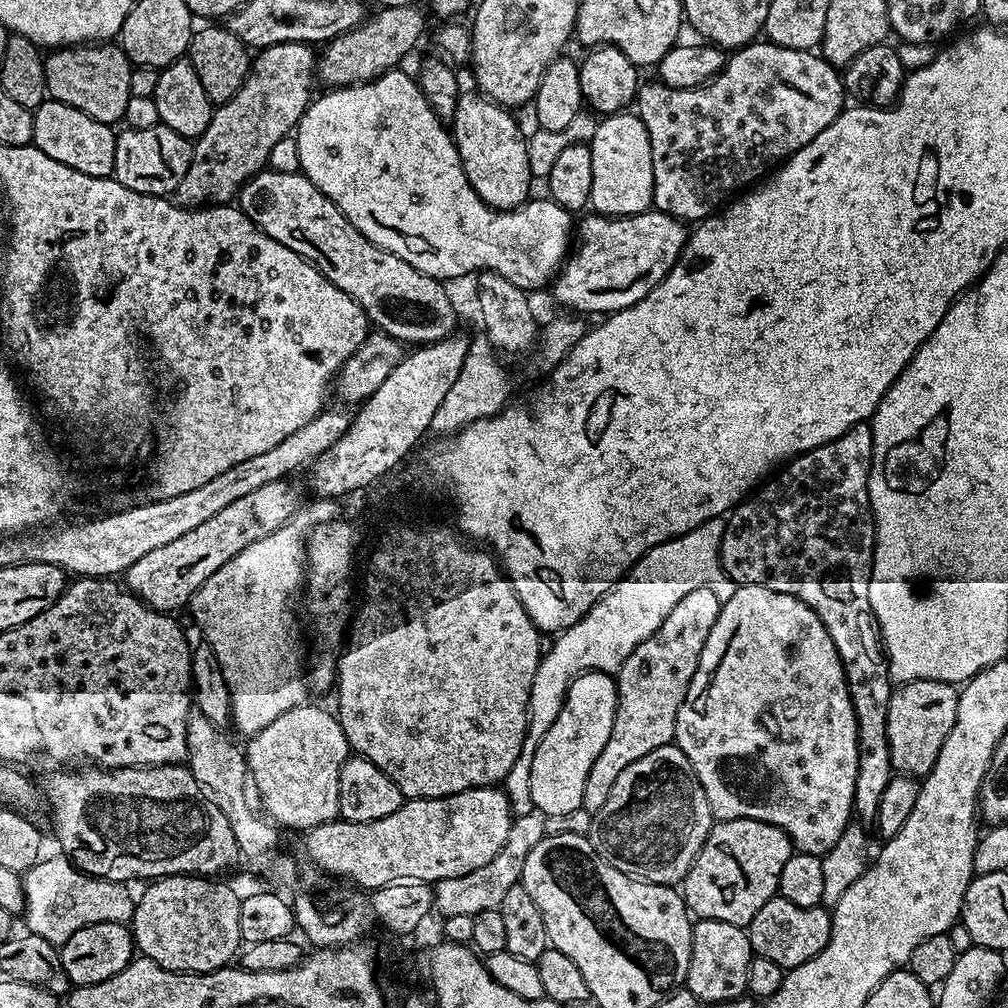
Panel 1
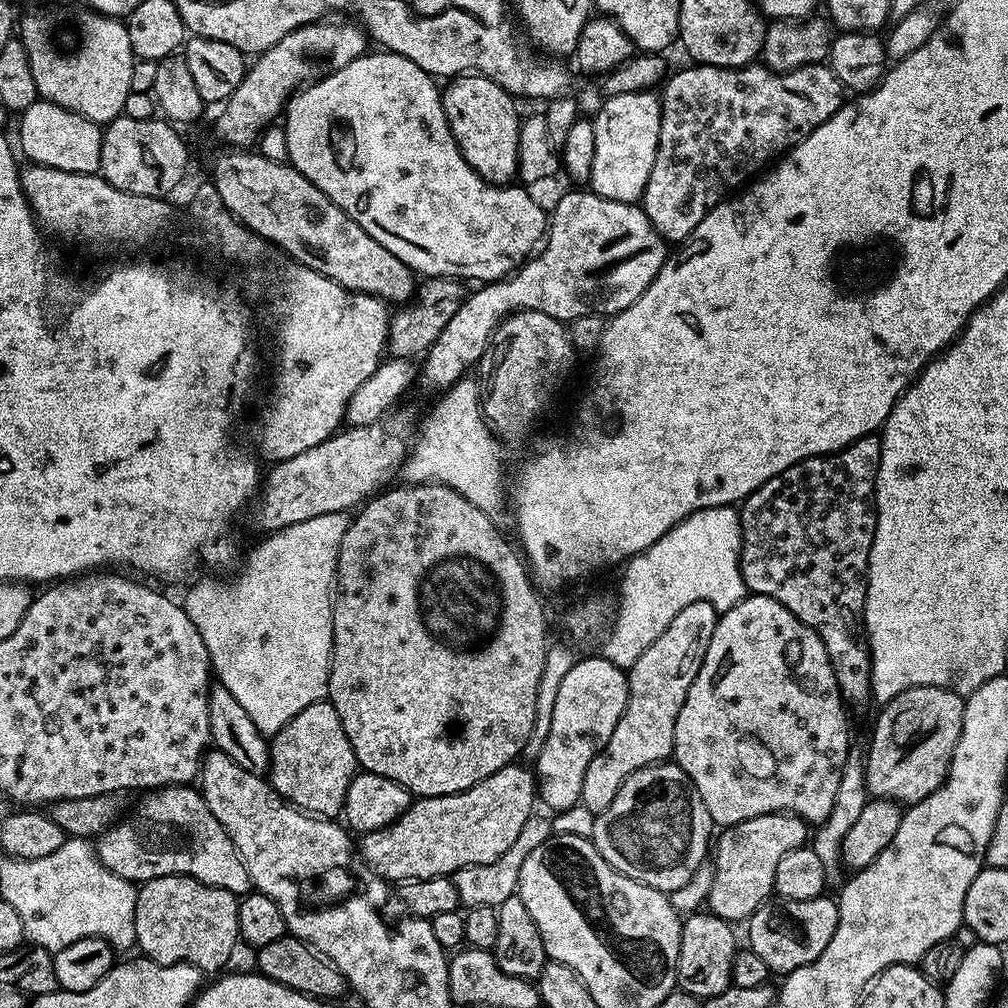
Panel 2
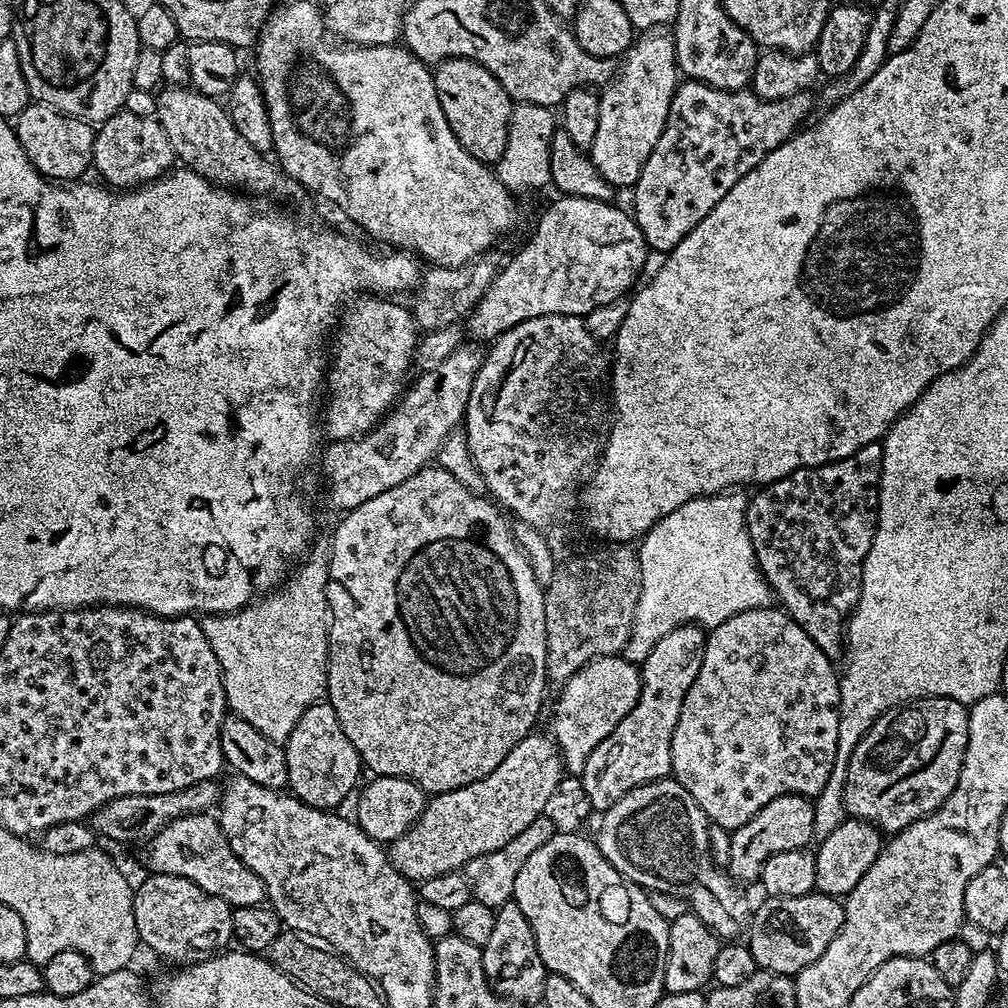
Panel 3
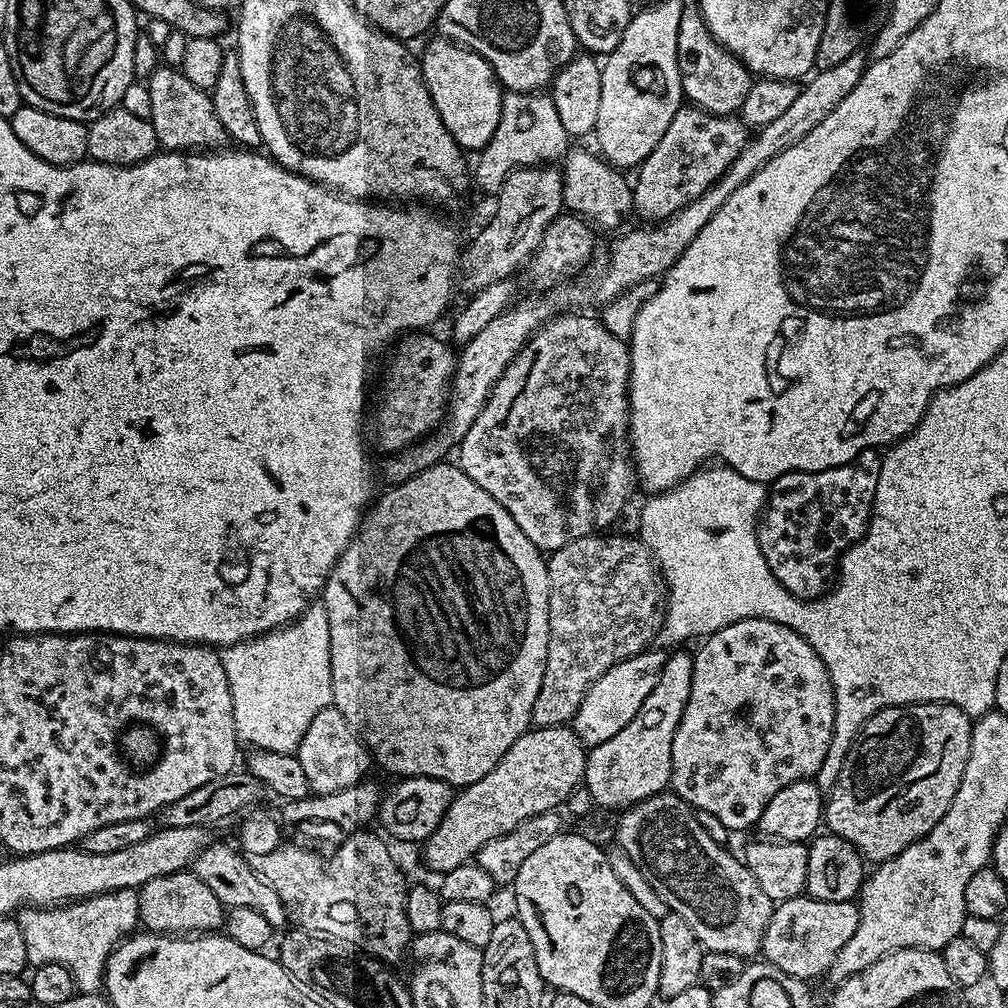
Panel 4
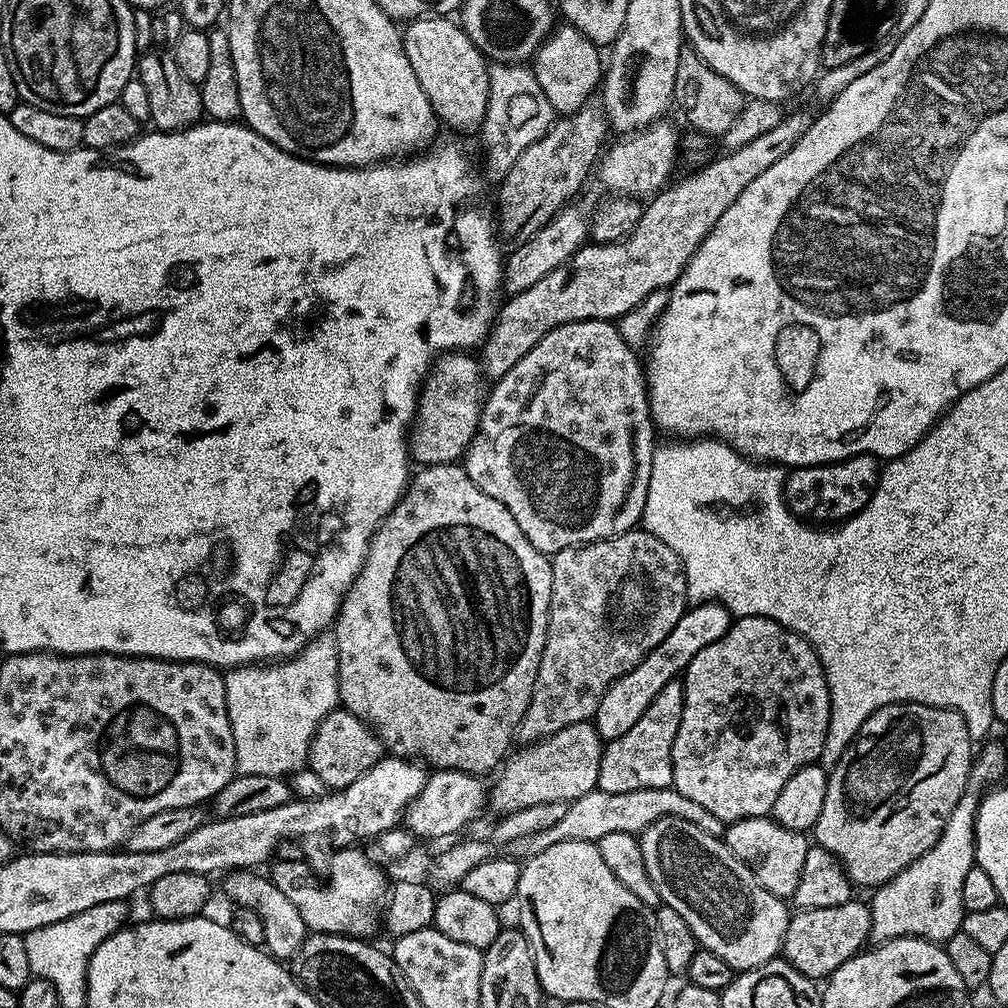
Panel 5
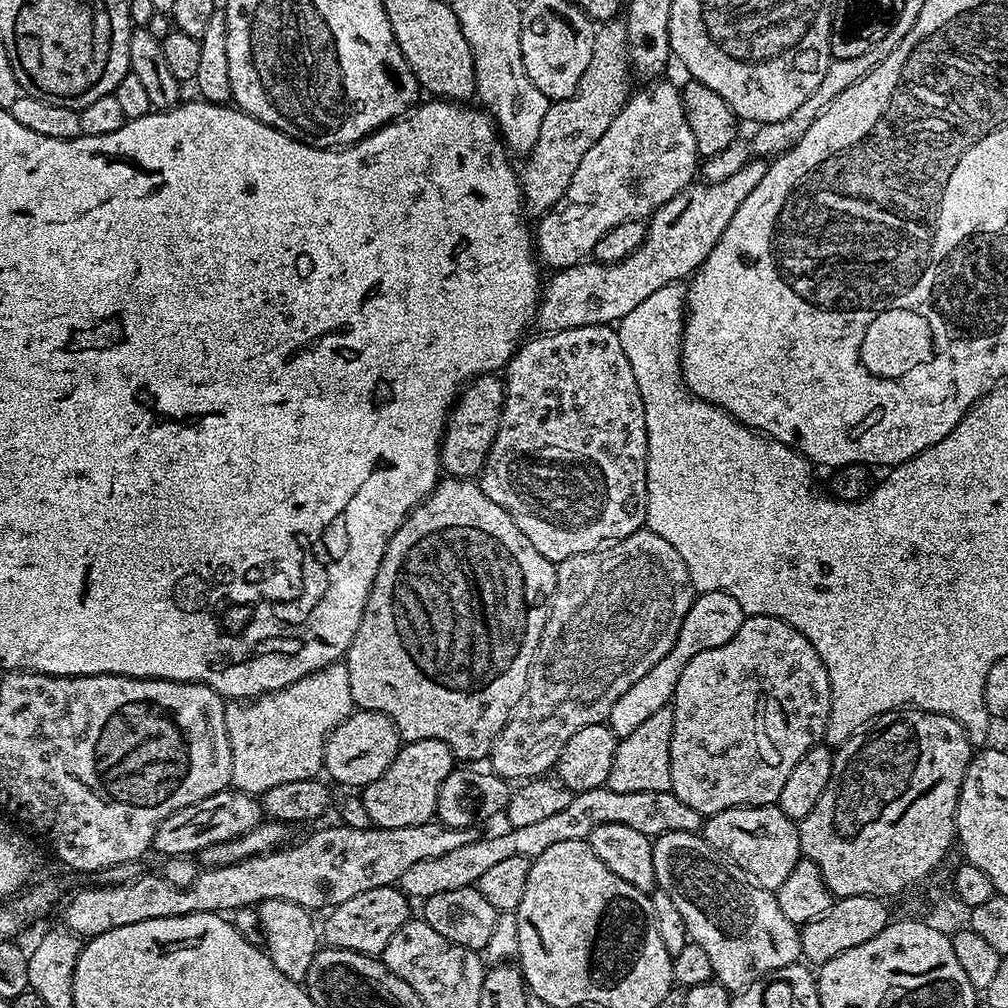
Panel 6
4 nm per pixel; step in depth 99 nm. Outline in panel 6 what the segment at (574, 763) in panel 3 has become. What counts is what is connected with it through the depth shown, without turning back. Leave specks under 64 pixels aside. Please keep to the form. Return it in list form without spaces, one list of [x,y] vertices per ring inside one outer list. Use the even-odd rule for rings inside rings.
[[[699,593],[693,599],[686,618],[682,618],[682,626],[678,630],[678,638],[670,654],[666,654],[666,658],[662,658],[658,666],[654,666],[642,678],[638,678],[638,682],[634,682],[634,686],[630,686],[630,690],[626,690],[626,694],[622,694],[618,702],[614,702],[606,723],[615,736],[623,738],[634,734],[634,730],[638,730],[638,726],[642,726],[646,718],[658,714],[658,710],[669,707],[676,694],[678,678],[682,678],[682,670],[686,670],[686,662],[690,662],[690,658],[695,658],[697,654],[702,654],[702,650],[714,650],[714,646],[726,646],[726,642],[730,642],[730,638],[738,634],[745,618],[742,606],[738,606],[738,602],[730,598],[730,594]]]

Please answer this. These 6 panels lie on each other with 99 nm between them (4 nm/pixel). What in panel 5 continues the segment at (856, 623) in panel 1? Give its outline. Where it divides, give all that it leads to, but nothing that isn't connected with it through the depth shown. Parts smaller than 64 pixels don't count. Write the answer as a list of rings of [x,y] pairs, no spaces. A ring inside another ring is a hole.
[[[867,454],[852,456],[848,460],[839,460],[837,464],[815,464],[813,468],[793,468],[787,473],[784,481],[784,500],[797,516],[807,518],[809,521],[843,522],[849,520],[854,514],[858,514],[866,506],[866,502],[872,497],[873,488],[876,487],[880,470],[881,465],[877,457]]]

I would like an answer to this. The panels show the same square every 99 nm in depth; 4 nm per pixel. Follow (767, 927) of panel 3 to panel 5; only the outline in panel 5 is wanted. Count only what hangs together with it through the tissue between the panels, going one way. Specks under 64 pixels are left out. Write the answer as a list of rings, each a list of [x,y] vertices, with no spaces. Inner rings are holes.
[[[853,898],[842,902],[842,906],[822,906],[821,908],[802,908],[791,913],[786,932],[784,934],[783,959],[788,961],[794,970],[798,970],[803,976],[809,976],[813,982],[823,981],[842,962],[846,962],[857,952],[861,951],[869,943],[872,935],[872,919],[870,907],[867,903],[859,904],[859,899]]]

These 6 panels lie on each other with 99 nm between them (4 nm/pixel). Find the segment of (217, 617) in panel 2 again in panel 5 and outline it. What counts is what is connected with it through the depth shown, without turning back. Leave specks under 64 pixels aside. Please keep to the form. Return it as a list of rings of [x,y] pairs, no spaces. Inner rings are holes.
[[[335,635],[314,637],[291,658],[267,666],[234,668],[225,671],[223,677],[237,773],[288,778],[303,769],[316,727],[340,704]]]

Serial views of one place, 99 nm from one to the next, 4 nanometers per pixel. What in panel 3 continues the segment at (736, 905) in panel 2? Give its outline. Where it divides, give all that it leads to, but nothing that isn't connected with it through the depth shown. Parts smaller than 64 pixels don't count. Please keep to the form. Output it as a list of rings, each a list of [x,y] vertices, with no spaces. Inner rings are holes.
[[[783,796],[774,798],[750,822],[731,829],[730,860],[726,871],[733,880],[741,885],[759,881],[762,866],[774,854],[782,854],[782,850],[798,850],[808,848],[814,840],[814,803],[807,796]]]

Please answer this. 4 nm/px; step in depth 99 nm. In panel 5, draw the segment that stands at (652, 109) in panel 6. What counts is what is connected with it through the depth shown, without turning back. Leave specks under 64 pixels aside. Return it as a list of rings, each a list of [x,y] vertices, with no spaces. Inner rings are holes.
[[[657,122],[649,128],[643,128],[641,132],[625,135],[617,139],[620,141],[612,149],[609,147],[603,153],[598,172],[600,168],[600,180],[609,188],[609,193],[633,198],[651,198],[673,179],[671,176],[672,167],[676,164],[676,147],[681,147],[682,140],[679,135],[676,137],[674,125],[664,123]],[[576,202],[565,204],[558,214],[554,214],[554,218],[550,218],[550,222],[546,222],[546,226],[542,226],[542,230],[538,230],[538,234],[534,234],[526,242],[515,245],[509,256],[507,253],[504,260],[503,291],[508,296],[517,296],[522,294],[522,290],[530,290],[530,286],[534,286],[534,282],[546,278],[546,274],[550,274],[550,270],[558,270],[558,266],[567,264],[572,255],[579,248],[584,247],[589,236],[589,213],[587,211],[584,213]]]

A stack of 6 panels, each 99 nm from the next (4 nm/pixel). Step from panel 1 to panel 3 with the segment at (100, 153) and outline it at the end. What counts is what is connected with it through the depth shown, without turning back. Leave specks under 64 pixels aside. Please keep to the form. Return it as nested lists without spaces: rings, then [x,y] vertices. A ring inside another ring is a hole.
[[[29,102],[26,110],[15,117],[14,127],[16,137],[26,154],[30,163],[40,171],[40,175],[53,182],[76,182],[81,179],[84,171],[92,168],[92,147],[96,137],[93,125],[87,120],[79,120],[77,116],[68,116],[64,112],[59,112],[57,108],[52,108],[49,104],[39,102]]]

